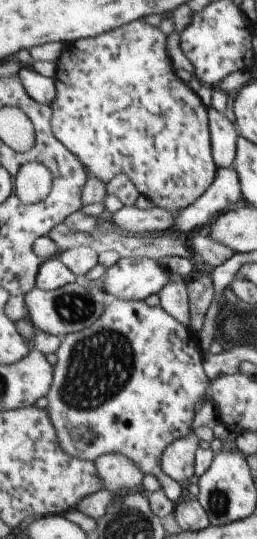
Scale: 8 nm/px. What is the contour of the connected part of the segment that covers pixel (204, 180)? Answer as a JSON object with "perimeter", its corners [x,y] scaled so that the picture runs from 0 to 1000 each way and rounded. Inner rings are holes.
{"perimeter":[[[521,39],[521,43],[498,43],[498,50],[467,50],[451,58],[420,58],[420,61],[381,65],[381,69],[311,72],[296,80],[272,80],[272,87],[241,102],[230,102],[230,109],[218,113],[222,184],[198,195],[206,202],[206,223],[198,226],[222,256],[288,288],[300,288],[331,310],[397,338],[420,340],[428,332],[444,332],[455,325],[490,323],[514,334],[514,340],[525,340],[541,356],[595,373],[599,382],[700,393],[732,382],[770,377],[778,365],[837,338],[852,310],[840,306],[829,288],[813,199],[794,197],[786,184],[732,161],[732,156],[693,139],[693,132],[669,124],[654,95],[646,95],[646,67],[607,48],[576,46],[560,39]]]}

